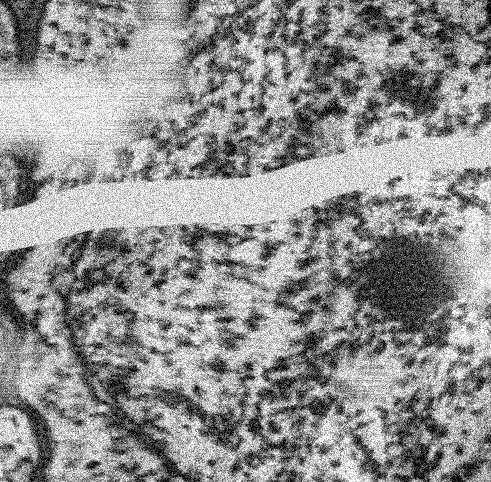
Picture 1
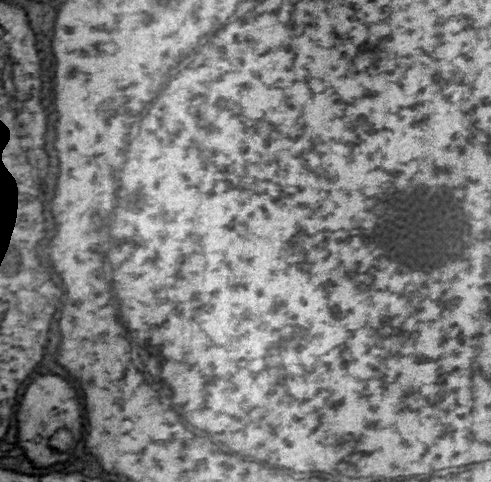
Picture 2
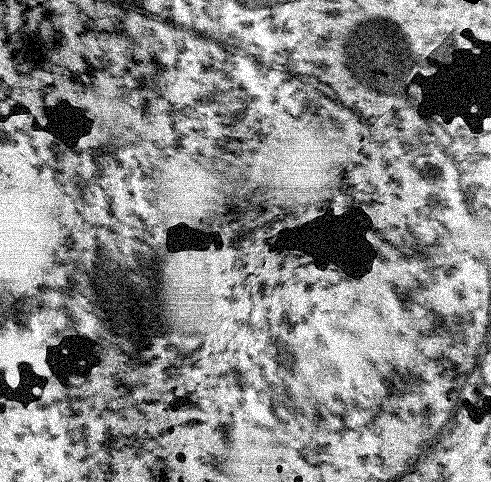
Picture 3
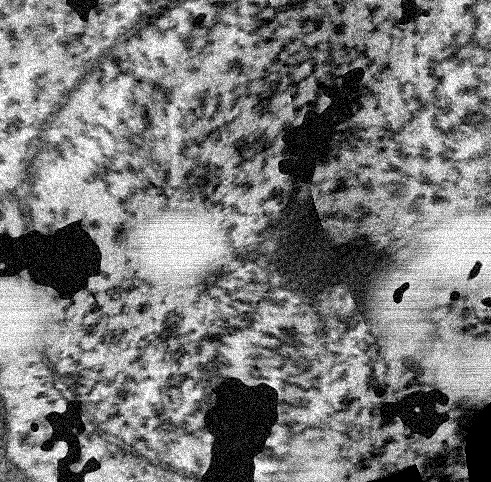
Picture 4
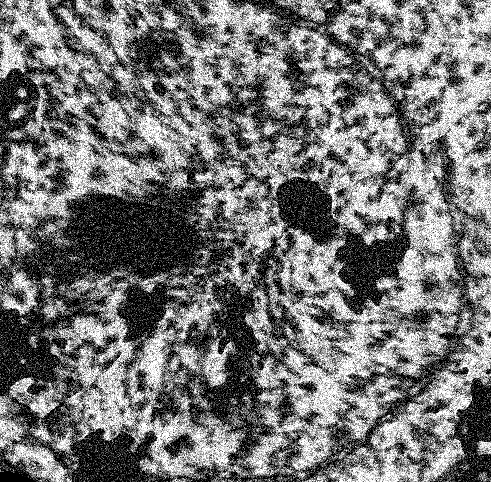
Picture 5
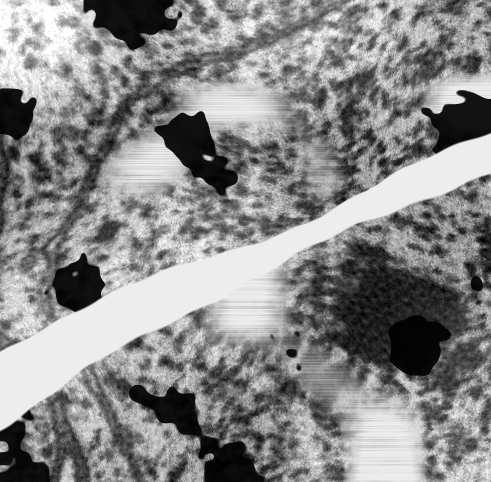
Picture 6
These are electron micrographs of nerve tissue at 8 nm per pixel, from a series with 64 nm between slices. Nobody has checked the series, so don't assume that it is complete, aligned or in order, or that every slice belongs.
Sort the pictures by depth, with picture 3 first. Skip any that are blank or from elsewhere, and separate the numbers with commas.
3, 1, 2, 4, 5, 6

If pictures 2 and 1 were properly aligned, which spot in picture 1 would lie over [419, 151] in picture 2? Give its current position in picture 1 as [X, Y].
[404, 200]

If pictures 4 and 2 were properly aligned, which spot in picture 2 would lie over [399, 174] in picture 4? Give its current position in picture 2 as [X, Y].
[476, 119]

